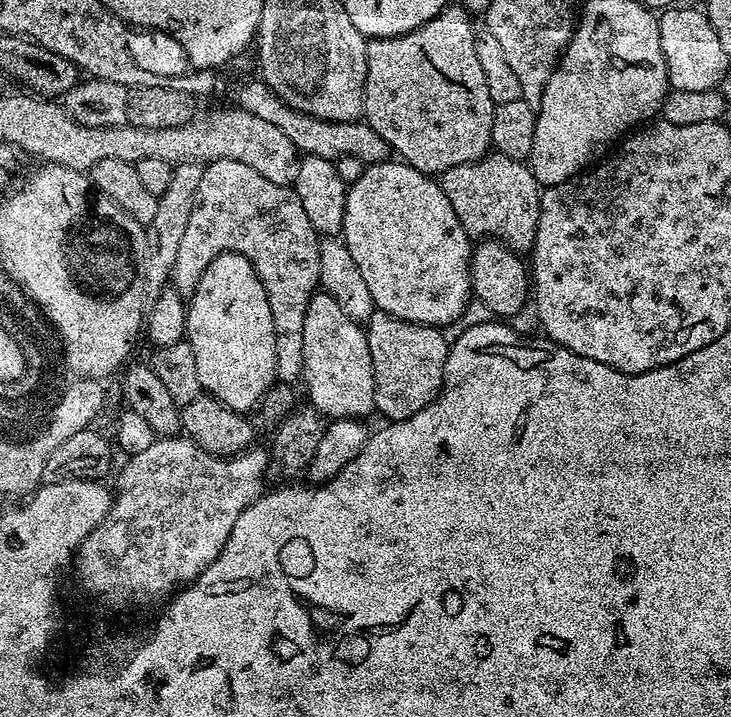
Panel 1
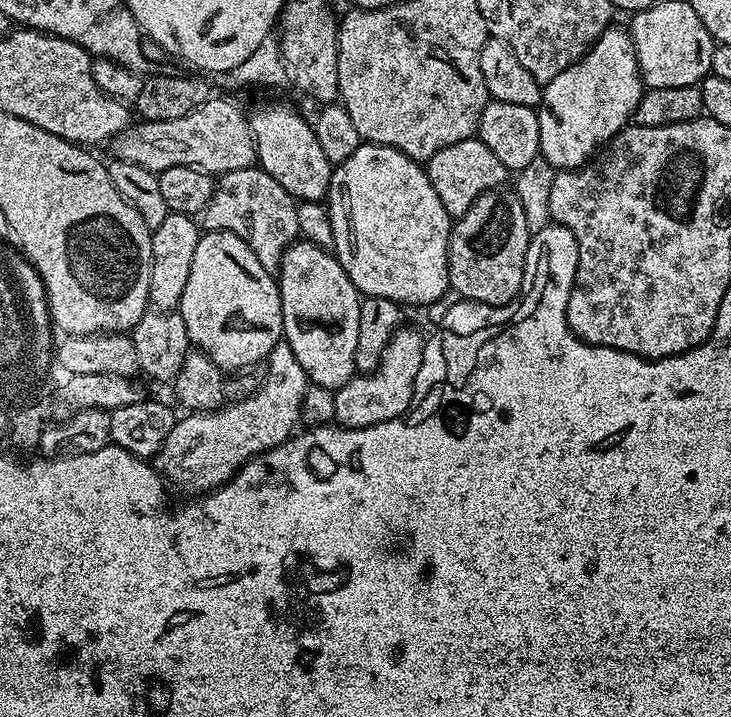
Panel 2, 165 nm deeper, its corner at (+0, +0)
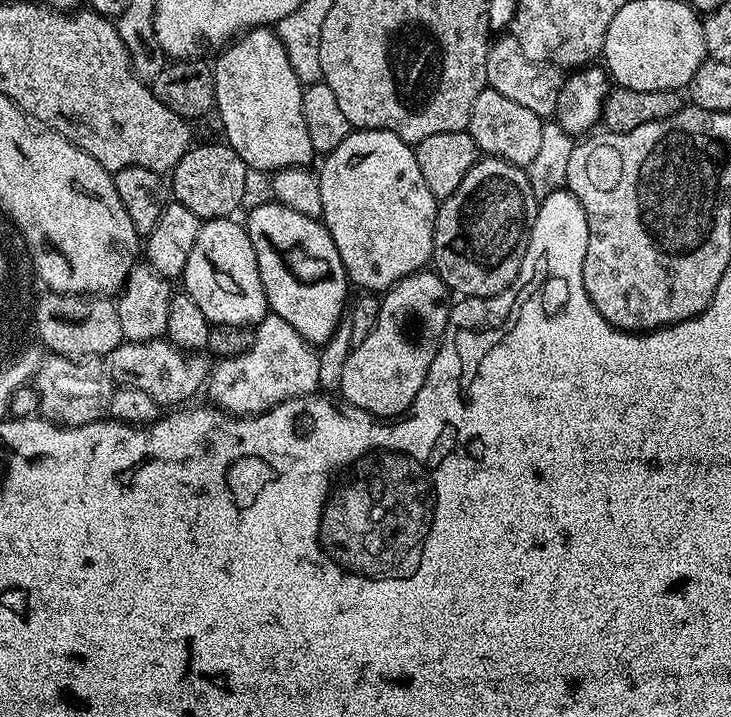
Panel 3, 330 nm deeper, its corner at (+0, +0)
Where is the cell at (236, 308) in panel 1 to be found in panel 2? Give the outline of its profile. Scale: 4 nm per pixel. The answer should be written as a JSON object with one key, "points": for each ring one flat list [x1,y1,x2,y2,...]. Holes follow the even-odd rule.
{"points":[[209,232,201,235,198,247,194,250,194,262,190,266,190,278,186,290,182,290,179,314,186,322,189,341,199,351,205,352,221,370,231,374,239,368,267,361,276,344,281,343,284,334,282,322,282,298,277,277,250,250,248,241,238,238,233,232]]}

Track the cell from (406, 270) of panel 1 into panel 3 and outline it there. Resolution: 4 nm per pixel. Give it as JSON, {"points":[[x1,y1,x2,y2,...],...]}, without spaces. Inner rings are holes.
{"points":[[353,130,342,146,327,153,323,160,324,165,318,168,322,223,330,238,334,238,349,281,360,290,380,294,393,288,402,278,421,271,432,259,438,197,430,194,430,186,426,186,426,178,422,178,422,170,418,170,413,145,382,130]]}

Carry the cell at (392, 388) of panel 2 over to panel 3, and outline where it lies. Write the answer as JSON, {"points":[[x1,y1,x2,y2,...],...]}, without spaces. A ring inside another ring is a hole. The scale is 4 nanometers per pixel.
{"points":[[421,270,402,278,393,288,383,293,378,310,378,322,374,322,374,330,362,338,360,344,352,348,342,369,342,380,339,395,344,395,349,405,361,408,377,418,400,418,411,409,416,400,418,390,422,390,426,374,434,362,436,352,444,337,448,325,450,290,442,282,442,278,432,270]]}

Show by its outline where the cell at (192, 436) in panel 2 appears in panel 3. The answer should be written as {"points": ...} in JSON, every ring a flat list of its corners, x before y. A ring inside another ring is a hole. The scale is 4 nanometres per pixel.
{"points":[[271,314,265,316,248,346,245,352,213,367,206,393,215,407,237,418,258,416,261,412,269,412,275,404,284,400,296,402,301,396,311,396,319,389,317,349,302,339,290,322,282,322,282,318]]}

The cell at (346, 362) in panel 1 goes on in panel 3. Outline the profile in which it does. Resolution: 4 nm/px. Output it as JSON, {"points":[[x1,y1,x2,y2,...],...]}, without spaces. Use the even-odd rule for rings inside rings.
{"points":[[275,202,258,205,246,219,246,227,252,239,254,254,258,258,258,274,262,278,262,290,268,299,271,315,282,318,282,322,290,322,290,326,294,326,294,330,298,330,301,338,309,344,325,344,334,334,349,303,350,281,344,272,342,258,334,246,334,238,330,238,320,220,306,218,306,214,298,214,298,210,290,210,285,204]]}

